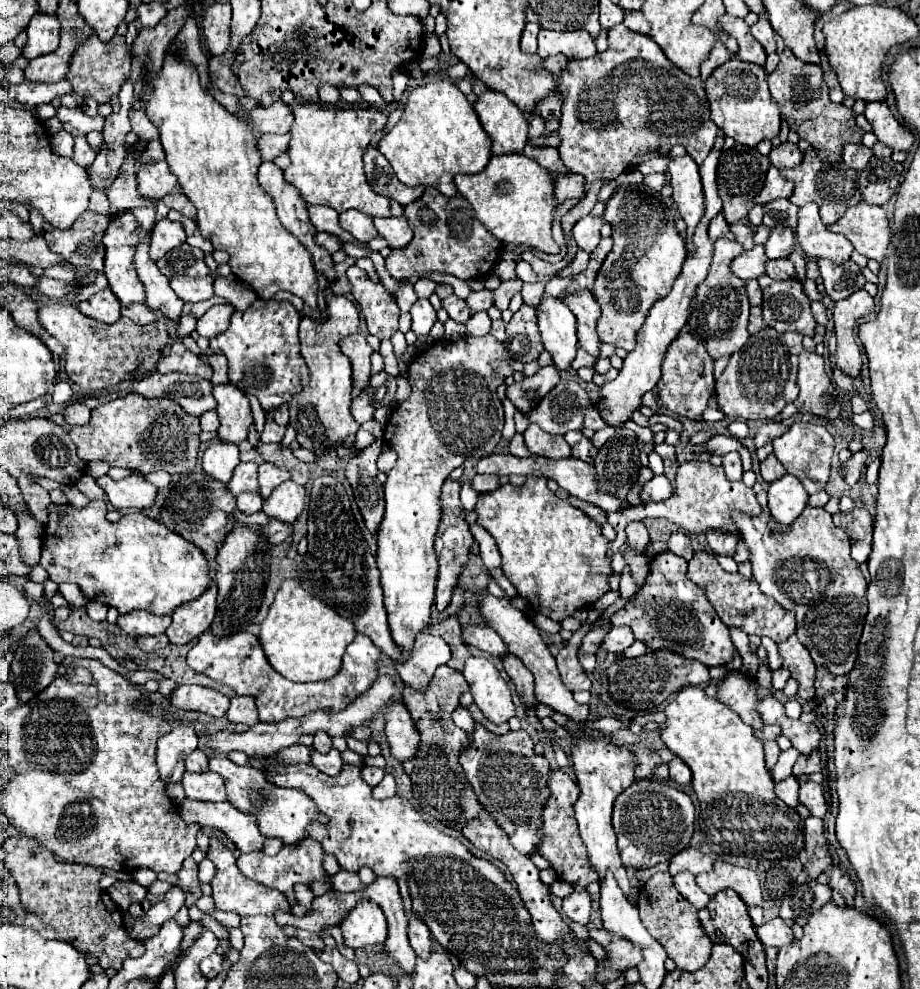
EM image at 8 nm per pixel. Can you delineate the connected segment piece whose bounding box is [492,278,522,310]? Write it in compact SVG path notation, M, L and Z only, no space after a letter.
M516 278L516 280L502 282L496 290L492 290L492 294L494 294L494 306L496 306L498 310L506 310L510 298L512 298L520 288L522 288L522 280L518 280L518 278Z

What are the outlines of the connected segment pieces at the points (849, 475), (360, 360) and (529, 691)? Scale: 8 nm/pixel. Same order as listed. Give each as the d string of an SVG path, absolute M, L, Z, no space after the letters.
M866 450L852 454L852 456L844 462L844 480L846 480L848 486L854 486L854 484L860 480L862 468L864 468L866 464L868 464L868 454L866 454Z
M356 332L348 338L342 340L342 352L350 358L352 364L352 398L356 398L370 382L370 356L372 356L372 348L366 342L366 336Z
M514 654L502 656L502 662L504 662L506 674L510 676L510 680L516 686L516 692L518 692L522 704L526 708L530 708L530 710L536 708L538 700L536 700L536 694L534 694L534 678L532 678L532 672Z

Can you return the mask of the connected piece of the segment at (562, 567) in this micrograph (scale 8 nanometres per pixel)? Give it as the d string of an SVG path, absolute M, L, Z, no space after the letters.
M528 476L524 486L500 486L494 492L486 492L478 496L476 514L482 528L486 528L502 556L504 576L516 586L518 594L530 602L536 614L544 614L556 622L574 614L580 608L592 606L608 588L608 576L612 574L610 562L604 560L608 540L600 534L600 526L594 524L582 510L574 508L568 500L558 498L542 476Z

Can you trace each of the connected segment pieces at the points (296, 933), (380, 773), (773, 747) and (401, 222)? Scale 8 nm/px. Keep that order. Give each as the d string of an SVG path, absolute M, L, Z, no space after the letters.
M284 926L282 930L284 930L288 936L298 938L302 944L310 946L310 948L316 950L316 952L320 952L320 950L324 948L324 942L322 942L322 938L320 938L318 932L306 932L306 930L300 930L300 928L294 928L294 926Z
M364 766L362 768L362 778L370 784L370 786L376 786L382 778L384 778L384 770L382 768L374 768L374 766Z
M766 742L764 744L764 756L766 756L766 768L772 770L774 764L776 764L776 760L778 760L778 756L780 756L778 744L776 742Z
M404 216L400 218L374 218L374 226L378 230L378 236L382 236L392 250L404 248L412 240L412 230L408 228L408 222Z

